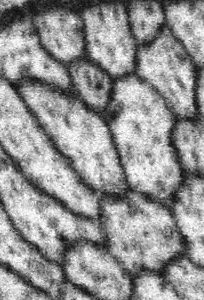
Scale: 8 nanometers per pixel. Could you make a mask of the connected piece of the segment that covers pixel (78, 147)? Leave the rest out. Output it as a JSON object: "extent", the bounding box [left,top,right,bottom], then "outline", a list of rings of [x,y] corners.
{"extent":[16,79,131,195],"outline":[[[25,79],[16,89],[41,128],[58,151],[70,160],[75,172],[86,185],[98,195],[124,195],[131,189],[121,166],[113,135],[101,113],[89,108],[78,95],[69,95],[35,80]]]}

